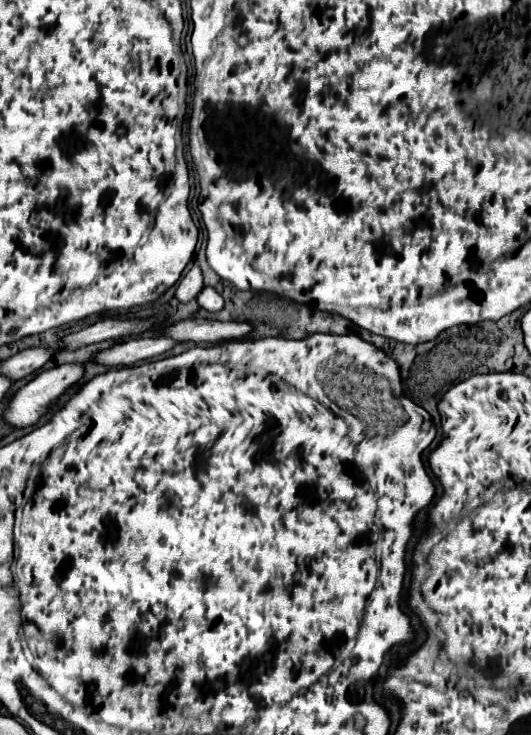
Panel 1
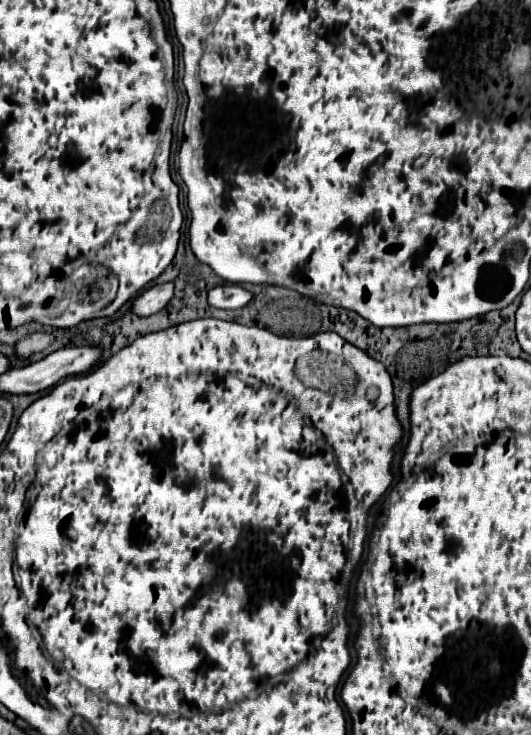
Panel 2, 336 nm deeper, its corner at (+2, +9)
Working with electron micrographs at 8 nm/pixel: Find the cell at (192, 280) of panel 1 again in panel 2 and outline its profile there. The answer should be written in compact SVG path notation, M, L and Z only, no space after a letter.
M174 282L156 284L156 286L148 288L146 292L142 292L142 294L134 300L132 310L134 310L138 316L150 316L150 314L160 312L172 298L174 298Z

